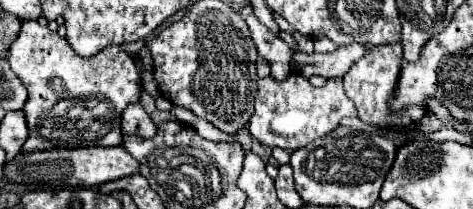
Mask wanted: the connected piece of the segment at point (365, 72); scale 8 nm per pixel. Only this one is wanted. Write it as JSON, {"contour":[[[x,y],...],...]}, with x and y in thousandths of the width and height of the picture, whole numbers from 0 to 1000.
{"contour":[[[844,206],[801,215],[801,225],[793,215],[772,273],[751,292],[746,321],[729,349],[725,426],[729,426],[734,464],[751,493],[755,560],[763,579],[810,608],[810,617],[865,617],[869,589],[882,589],[890,569],[890,550],[899,541],[899,522],[886,502],[865,512],[848,541],[822,541],[822,522],[818,522],[818,483],[831,464],[831,426],[835,426],[835,397],[844,378],[848,282],[852,282],[852,244],[848,244]]]}

